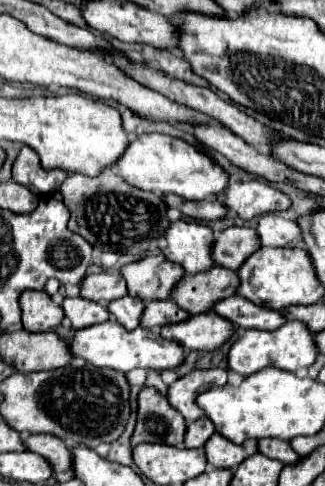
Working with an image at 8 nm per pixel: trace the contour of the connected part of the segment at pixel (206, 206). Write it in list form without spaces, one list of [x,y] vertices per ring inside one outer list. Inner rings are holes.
[[[174,194],[162,196],[168,208],[178,208],[184,216],[194,220],[216,220],[226,214],[226,208],[218,200],[186,200]]]

